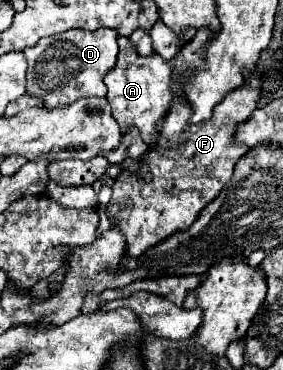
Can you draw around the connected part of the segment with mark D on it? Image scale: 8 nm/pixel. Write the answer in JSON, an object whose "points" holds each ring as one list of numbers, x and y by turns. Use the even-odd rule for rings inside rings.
{"points":[[111,28,95,32,69,30,65,36,41,38,35,46,23,50,27,58,27,94,43,100,45,108,69,106,85,96,105,96,105,74,117,60,117,34]]}

